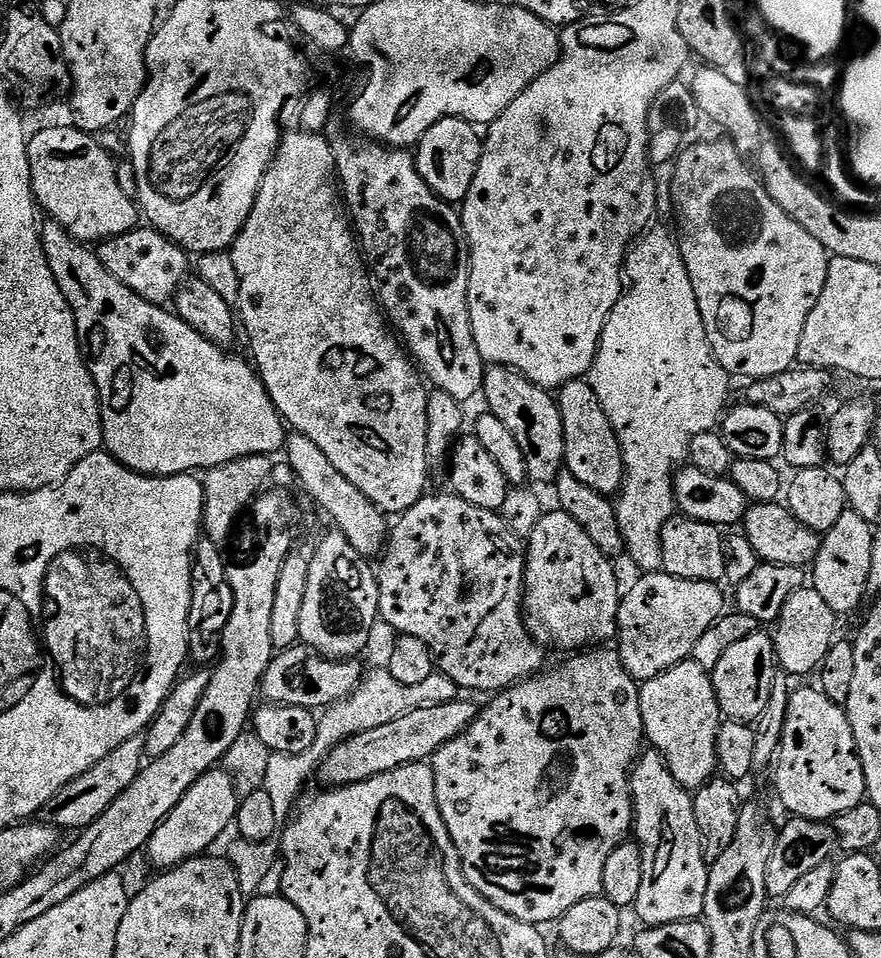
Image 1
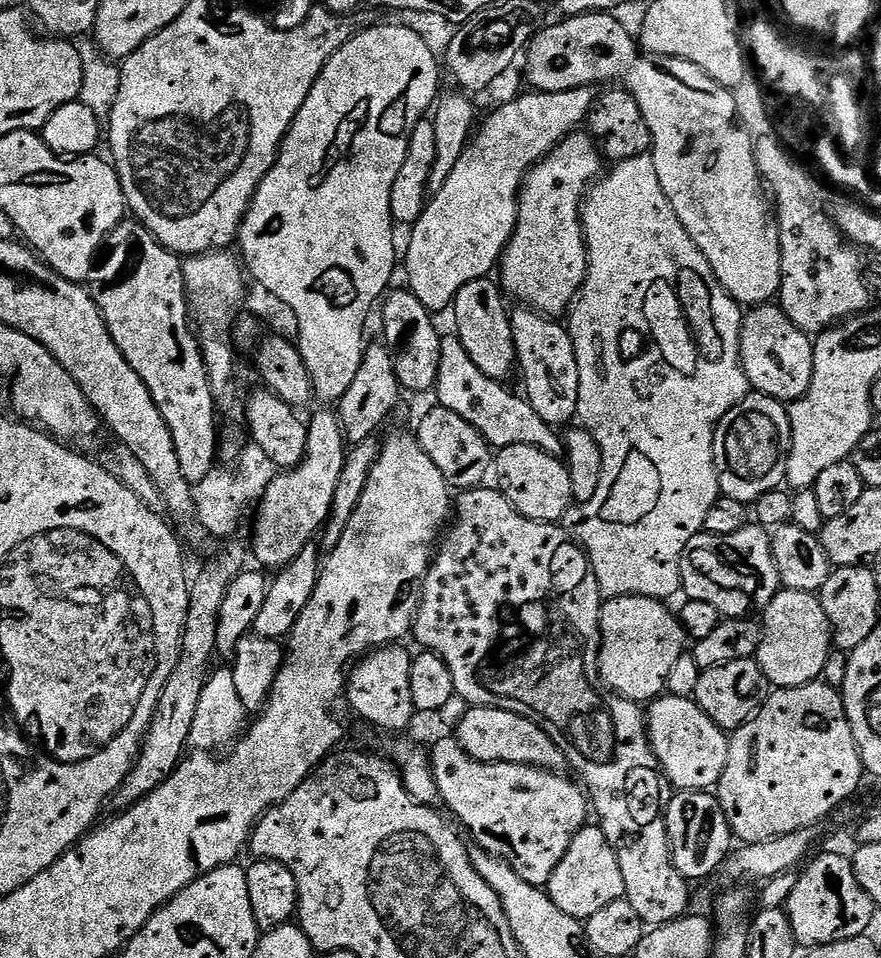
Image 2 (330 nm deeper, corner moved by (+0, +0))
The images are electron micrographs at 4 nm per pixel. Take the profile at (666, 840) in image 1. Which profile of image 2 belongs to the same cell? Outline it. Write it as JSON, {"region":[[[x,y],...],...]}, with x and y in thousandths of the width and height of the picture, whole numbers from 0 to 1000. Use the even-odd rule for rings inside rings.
{"region":[[[562,508],[533,509],[523,513],[519,518],[522,519],[519,522],[516,519],[515,522],[515,542],[507,554],[503,556],[490,581],[490,588],[486,591],[486,598],[479,606],[477,632],[472,635],[472,648],[468,651],[467,663],[472,664],[473,670],[477,671],[476,675],[480,680],[497,683],[502,687],[502,691],[506,691],[506,695],[511,699],[511,708],[515,708],[518,725],[529,729],[529,733],[533,737],[579,741],[583,745],[597,748],[598,752],[604,752],[627,771],[629,779],[633,779],[633,783],[638,783],[644,801],[650,802],[655,806],[653,809],[657,811],[665,824],[671,847],[674,849],[675,855],[677,852],[681,855],[678,856],[679,863],[688,871],[692,883],[699,889],[701,904],[706,908],[708,934],[715,942],[715,946],[720,946],[724,958],[729,958],[732,966],[736,967],[768,960],[771,956],[775,956],[782,951],[781,927],[783,927],[783,923],[774,912],[770,912],[770,908],[765,904],[765,896],[758,878],[758,863],[754,857],[756,815],[749,804],[747,791],[740,785],[740,779],[736,775],[732,740],[720,731],[713,731],[684,717],[675,718],[672,715],[682,713],[680,684],[683,623],[677,601],[672,598],[672,588],[667,585],[667,577],[649,563],[644,550],[637,549],[635,546],[612,547],[610,543],[597,542],[593,537],[588,537],[588,532],[583,532],[581,525]]]}

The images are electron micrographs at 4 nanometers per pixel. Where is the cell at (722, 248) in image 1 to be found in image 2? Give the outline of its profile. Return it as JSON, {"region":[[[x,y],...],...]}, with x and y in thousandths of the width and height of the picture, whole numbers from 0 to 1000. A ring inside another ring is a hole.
{"region":[[[873,315],[855,320],[844,331],[844,338],[840,341],[840,381],[850,402],[862,412],[873,413],[886,420],[909,418],[919,407],[919,395],[924,390],[922,377],[922,360],[918,348],[911,347],[880,316]]]}

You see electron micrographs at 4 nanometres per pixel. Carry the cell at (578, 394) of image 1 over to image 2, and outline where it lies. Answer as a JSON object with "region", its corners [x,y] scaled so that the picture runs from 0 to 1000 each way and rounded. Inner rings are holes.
{"region":[[[590,319],[580,327],[581,348],[583,349],[583,361],[586,362],[586,378],[588,388],[595,391],[594,412],[599,422],[627,447],[635,448],[636,443],[648,444],[655,437],[656,428],[656,374],[652,370],[652,357],[645,348],[644,341],[630,333],[614,330],[612,326],[598,320]]]}

